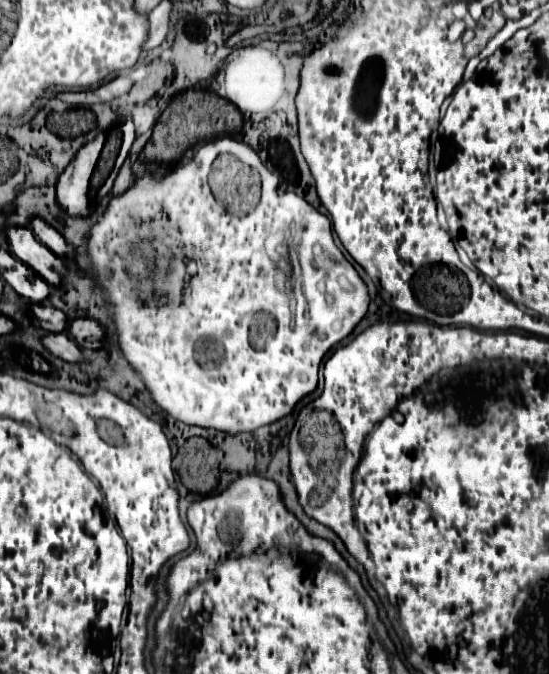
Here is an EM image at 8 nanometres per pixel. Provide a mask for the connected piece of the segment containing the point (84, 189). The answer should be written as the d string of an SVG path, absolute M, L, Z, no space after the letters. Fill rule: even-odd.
M98 135L92 143L82 147L56 185L58 205L64 213L72 217L88 217L92 213L90 201L88 201L88 187L90 187L90 177L94 173L98 157L102 153L104 141L106 141L106 135Z

